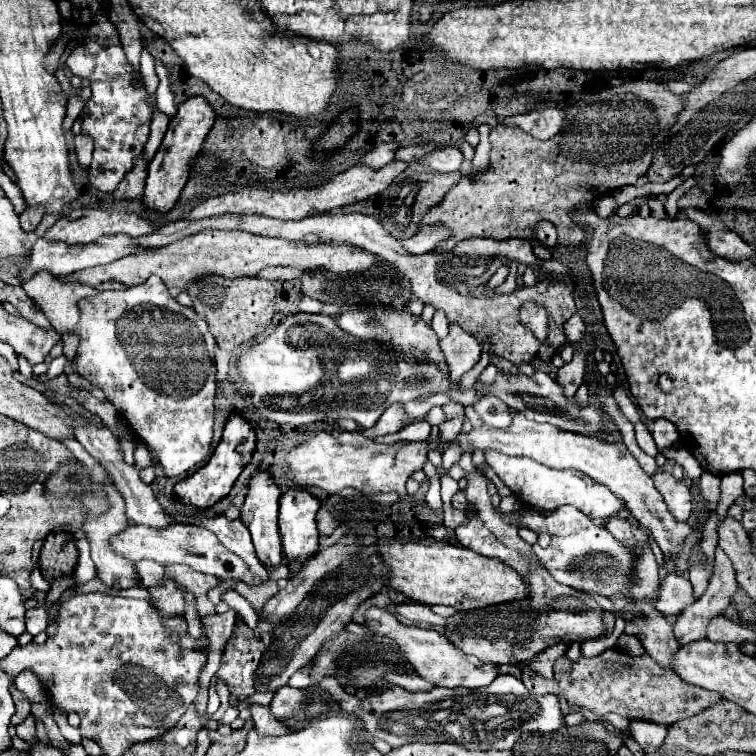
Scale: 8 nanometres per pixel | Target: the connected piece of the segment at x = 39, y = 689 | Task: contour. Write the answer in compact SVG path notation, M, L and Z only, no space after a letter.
M23 670L23 672L15 678L15 688L21 690L31 702L45 702L45 700L47 700L43 686L39 684L37 676L35 676L31 670Z

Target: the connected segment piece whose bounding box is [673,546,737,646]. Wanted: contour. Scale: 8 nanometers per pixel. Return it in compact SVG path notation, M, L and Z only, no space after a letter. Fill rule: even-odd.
M717 546L713 576L709 580L705 594L677 616L677 622L673 626L673 634L677 642L685 646L689 642L707 638L705 630L709 620L721 616L721 612L731 604L731 596L735 592L737 592L735 568L729 556L725 556L725 552L721 552L721 548Z

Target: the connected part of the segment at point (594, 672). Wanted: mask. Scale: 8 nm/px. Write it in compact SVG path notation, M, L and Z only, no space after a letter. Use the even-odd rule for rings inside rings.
M619 648L605 650L603 654L595 658L581 658L577 662L571 662L567 658L559 658L553 666L555 676L551 680L531 672L529 668L523 668L523 682L529 692L533 694L557 694L563 696L569 704L585 706L591 712L603 716L609 712L615 712L629 720L649 720L657 724L671 724L679 722L691 716L697 716L699 712L721 704L725 698L717 692L705 690L701 686L693 686L685 680L681 680L675 672L661 668L657 662L653 662L647 654L643 656L627 656Z

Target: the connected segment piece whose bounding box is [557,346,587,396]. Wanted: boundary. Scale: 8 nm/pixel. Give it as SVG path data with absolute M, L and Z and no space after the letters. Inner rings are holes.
M577 346L573 360L557 370L557 382L563 386L567 396L573 396L581 386L583 374L585 374L585 362L587 362L587 348Z

